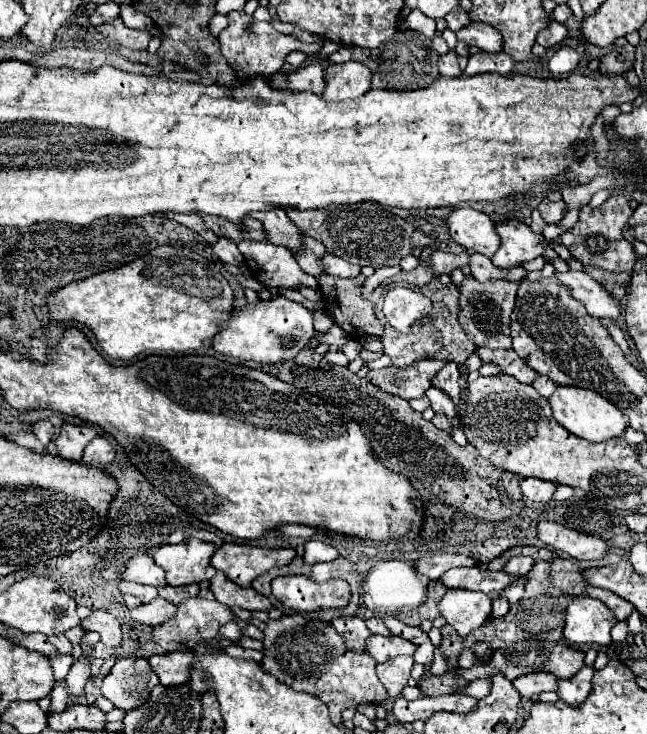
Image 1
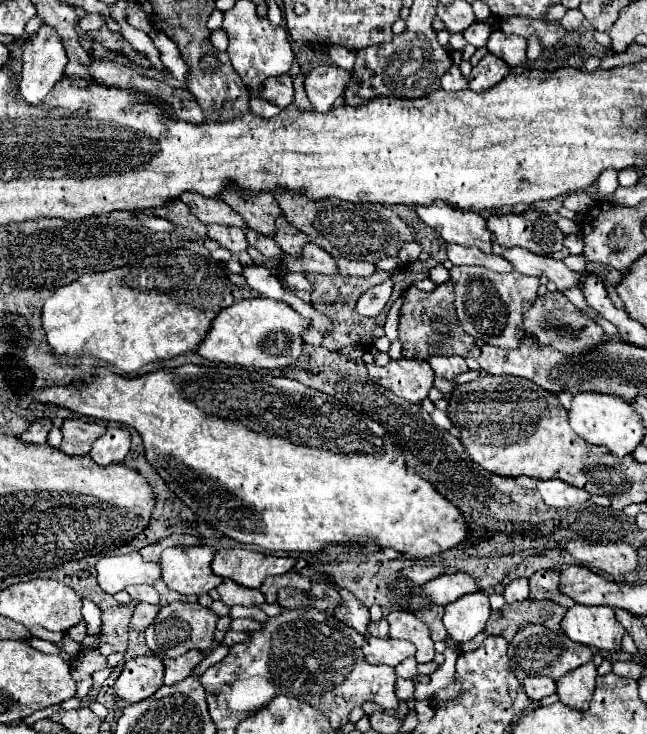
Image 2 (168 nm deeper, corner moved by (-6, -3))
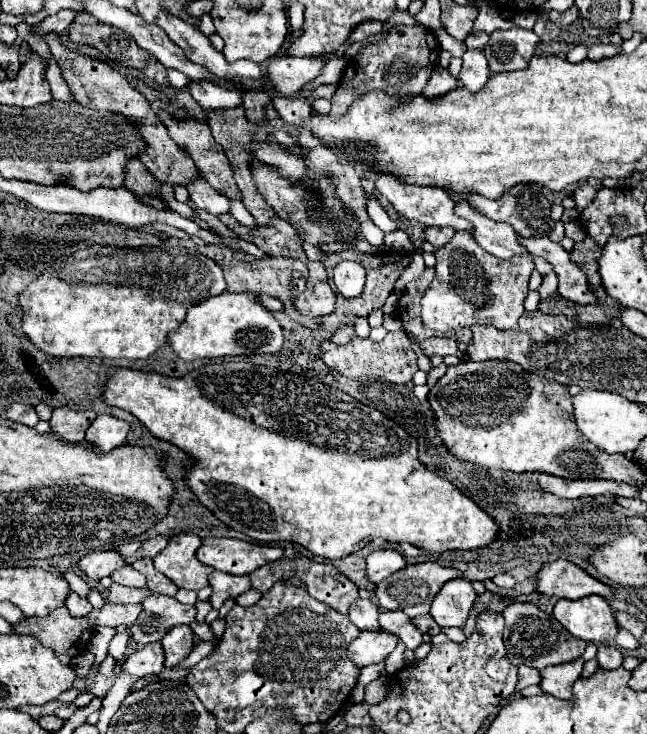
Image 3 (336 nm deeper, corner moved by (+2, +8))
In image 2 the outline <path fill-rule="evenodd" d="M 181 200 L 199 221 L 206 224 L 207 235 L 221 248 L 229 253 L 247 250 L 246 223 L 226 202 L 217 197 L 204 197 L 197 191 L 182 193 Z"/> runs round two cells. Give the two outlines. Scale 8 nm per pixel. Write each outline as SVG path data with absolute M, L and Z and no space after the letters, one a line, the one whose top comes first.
M186 191L182 193L181 200L189 207L189 211L192 211L192 214L206 225L216 223L240 227L240 229L247 228L244 219L220 198L204 197L197 191Z
M220 224L206 225L207 235L220 244L221 248L229 253L238 253L247 250L249 243L246 238L245 229L235 226Z

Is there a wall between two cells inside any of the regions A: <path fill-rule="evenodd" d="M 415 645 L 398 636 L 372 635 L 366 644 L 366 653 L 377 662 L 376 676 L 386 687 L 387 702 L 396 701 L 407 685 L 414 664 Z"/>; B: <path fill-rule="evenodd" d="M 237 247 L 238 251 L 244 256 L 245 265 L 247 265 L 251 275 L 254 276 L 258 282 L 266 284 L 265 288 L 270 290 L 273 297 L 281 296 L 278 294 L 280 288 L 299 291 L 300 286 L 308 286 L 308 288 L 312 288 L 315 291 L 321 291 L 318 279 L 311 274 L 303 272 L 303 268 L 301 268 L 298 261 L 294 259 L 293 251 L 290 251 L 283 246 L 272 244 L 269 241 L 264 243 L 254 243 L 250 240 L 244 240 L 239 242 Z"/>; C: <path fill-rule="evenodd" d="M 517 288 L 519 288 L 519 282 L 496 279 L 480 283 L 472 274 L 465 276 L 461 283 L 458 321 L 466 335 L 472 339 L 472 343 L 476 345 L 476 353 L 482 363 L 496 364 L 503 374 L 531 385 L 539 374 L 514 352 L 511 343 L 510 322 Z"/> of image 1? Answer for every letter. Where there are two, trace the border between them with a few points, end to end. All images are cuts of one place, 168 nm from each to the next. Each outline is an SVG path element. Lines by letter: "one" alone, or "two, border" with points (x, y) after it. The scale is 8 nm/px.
A: two, border (412, 655), (398, 655), (377, 663)
B: one
C: two, border (477, 349), (482, 346), (490, 349), (511, 349)

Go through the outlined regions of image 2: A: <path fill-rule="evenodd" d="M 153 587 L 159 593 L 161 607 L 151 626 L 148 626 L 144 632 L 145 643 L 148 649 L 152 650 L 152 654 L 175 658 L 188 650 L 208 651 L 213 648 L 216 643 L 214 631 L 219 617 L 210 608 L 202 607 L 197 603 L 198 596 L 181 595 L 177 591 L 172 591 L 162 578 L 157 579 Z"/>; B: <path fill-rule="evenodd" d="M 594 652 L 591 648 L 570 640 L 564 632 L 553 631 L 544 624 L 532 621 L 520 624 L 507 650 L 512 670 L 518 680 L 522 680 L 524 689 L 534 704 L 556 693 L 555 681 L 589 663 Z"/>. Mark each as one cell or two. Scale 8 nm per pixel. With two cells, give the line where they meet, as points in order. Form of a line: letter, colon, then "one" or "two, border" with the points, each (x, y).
A: two, border (196, 603), (174, 601), (161, 606)
B: two, border (522, 680), (529, 675), (545, 675), (554, 681)

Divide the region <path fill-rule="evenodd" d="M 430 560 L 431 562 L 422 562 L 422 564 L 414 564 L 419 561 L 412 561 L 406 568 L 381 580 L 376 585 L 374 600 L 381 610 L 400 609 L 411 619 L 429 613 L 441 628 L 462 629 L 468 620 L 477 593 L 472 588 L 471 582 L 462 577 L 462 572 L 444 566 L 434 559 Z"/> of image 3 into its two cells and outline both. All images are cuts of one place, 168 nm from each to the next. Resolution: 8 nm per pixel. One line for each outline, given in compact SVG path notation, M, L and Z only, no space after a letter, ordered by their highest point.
M434 559L430 560L431 562L422 562L422 564L414 564L419 561L412 561L406 568L402 568L402 570L398 570L398 572L392 574L392 576L381 580L380 583L376 585L374 593L374 600L376 600L380 609L400 609L401 612L406 613L411 619L429 613L433 599L444 584L448 581L455 580L455 578L462 577L462 572L459 572L456 568L444 566Z
M463 577L448 581L440 589L431 603L429 614L441 628L456 627L462 629L477 593L471 582Z

